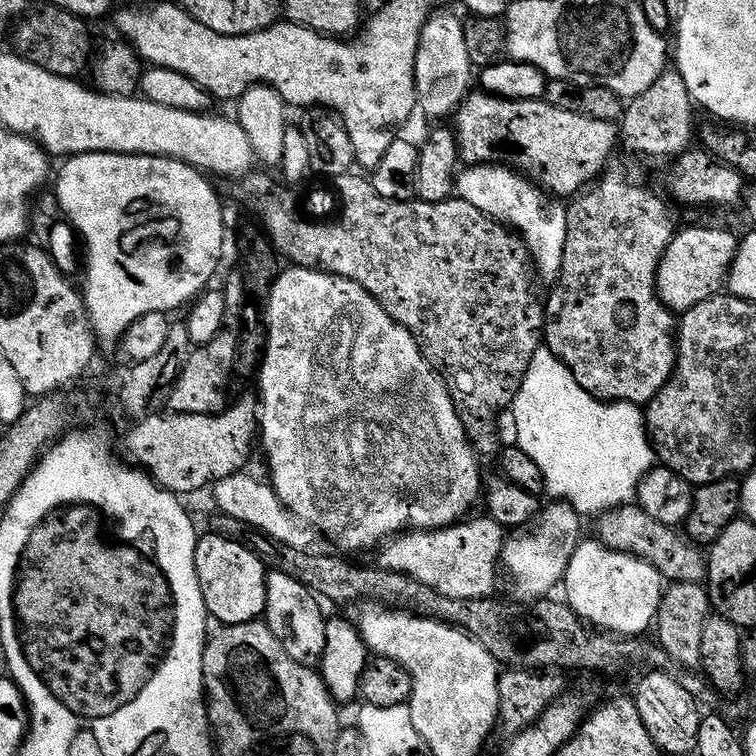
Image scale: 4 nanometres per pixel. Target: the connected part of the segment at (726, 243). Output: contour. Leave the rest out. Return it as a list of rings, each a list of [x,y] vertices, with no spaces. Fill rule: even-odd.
[[[696,224],[681,232],[680,229],[673,231],[672,240],[666,246],[656,271],[656,292],[660,301],[673,313],[679,314],[717,295],[725,287],[737,243],[737,233],[727,232],[724,228],[711,228],[708,224]]]

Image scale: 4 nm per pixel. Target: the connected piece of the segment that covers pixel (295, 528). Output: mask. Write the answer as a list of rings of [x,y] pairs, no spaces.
[[[241,470],[230,474],[226,478],[216,481],[211,485],[210,493],[216,499],[215,506],[221,513],[224,513],[234,522],[240,520],[244,524],[249,524],[252,528],[257,528],[257,533],[263,534],[277,540],[279,544],[290,546],[294,550],[303,552],[315,549],[317,547],[318,533],[311,524],[302,522],[297,516],[292,515],[290,509],[278,498],[278,494],[272,489],[271,483],[255,480],[248,473],[248,470]]]

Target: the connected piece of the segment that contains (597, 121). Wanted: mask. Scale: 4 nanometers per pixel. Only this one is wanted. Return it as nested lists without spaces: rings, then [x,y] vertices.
[[[483,90],[469,91],[455,108],[454,135],[458,152],[465,161],[487,164],[500,158],[503,152],[512,151],[511,163],[534,184],[545,192],[559,198],[572,198],[581,190],[587,189],[605,171],[604,163],[612,156],[612,147],[618,144],[618,128],[615,123],[604,120],[603,115],[587,116],[574,110],[562,110],[543,98],[538,100],[515,100],[491,96]]]

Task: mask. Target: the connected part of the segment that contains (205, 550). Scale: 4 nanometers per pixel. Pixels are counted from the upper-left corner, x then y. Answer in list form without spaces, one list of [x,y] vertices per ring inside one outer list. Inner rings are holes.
[[[201,535],[194,550],[194,566],[204,599],[204,610],[221,625],[250,622],[264,615],[266,564],[251,547],[239,544],[231,535]]]

